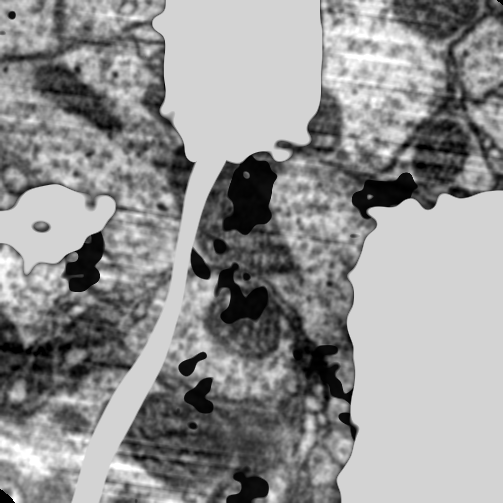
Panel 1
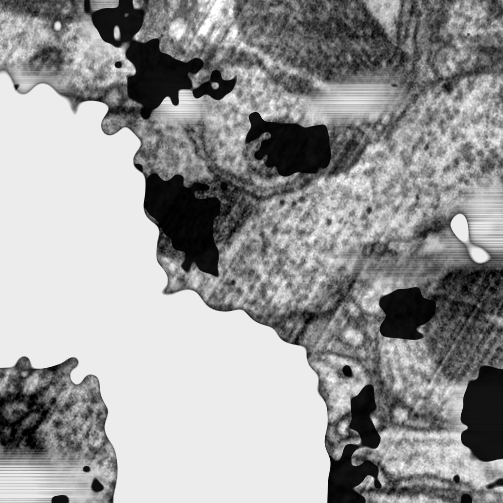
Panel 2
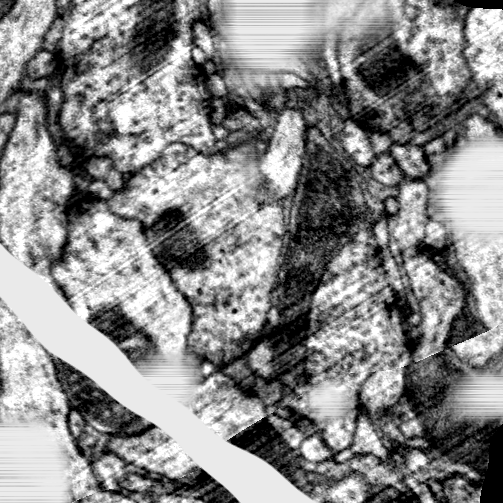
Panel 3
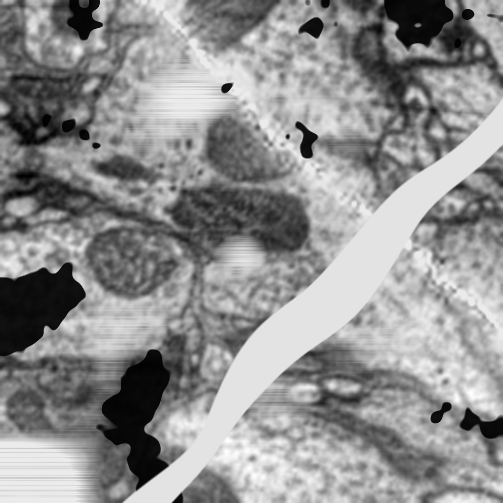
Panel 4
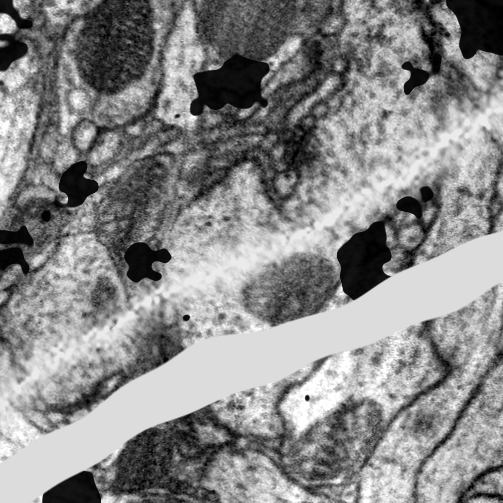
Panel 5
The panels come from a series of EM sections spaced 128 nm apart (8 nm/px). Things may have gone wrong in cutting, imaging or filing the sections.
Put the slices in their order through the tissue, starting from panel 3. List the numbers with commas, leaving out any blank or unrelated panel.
3, 5, 4, 1, 2

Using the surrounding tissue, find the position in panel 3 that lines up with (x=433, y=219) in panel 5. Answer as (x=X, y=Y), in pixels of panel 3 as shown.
(x=61, y=144)

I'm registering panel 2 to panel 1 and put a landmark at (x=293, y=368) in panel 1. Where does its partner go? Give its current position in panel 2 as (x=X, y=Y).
(x=339, y=133)

